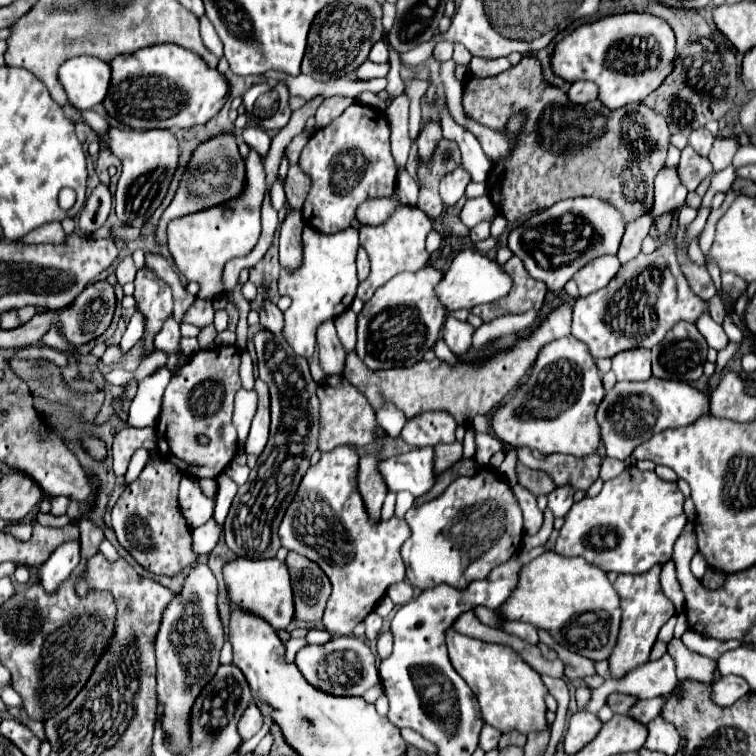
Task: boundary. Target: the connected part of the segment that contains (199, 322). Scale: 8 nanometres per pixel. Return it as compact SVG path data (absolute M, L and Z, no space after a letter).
M196 299L196 303L190 307L188 315L186 315L186 321L194 323L196 327L206 327L210 325L214 319L214 313L212 313L212 301L208 299Z

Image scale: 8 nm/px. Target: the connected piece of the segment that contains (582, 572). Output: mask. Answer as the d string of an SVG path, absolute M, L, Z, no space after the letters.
M546 551L520 569L520 585L516 585L516 591L508 597L508 603L498 609L498 613L502 613L502 617L508 621L524 621L534 625L536 629L548 631L556 643L592 661L608 659L608 655L612 653L622 615L620 597L602 569L586 563L582 557L562 557L554 551Z

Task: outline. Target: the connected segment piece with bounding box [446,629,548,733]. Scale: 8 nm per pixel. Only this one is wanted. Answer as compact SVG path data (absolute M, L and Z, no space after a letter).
M448 629L446 643L454 669L474 689L476 697L480 697L480 711L484 723L500 729L502 733L514 727L520 733L542 731L548 727L548 721L544 721L546 687L540 675L514 649L500 643L486 643L462 635L454 629Z

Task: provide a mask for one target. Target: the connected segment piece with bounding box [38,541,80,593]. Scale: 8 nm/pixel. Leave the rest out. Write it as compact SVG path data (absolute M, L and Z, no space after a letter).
M66 541L60 547L56 547L50 559L38 569L38 581L44 585L48 593L52 593L72 573L78 561L80 561L80 541Z

